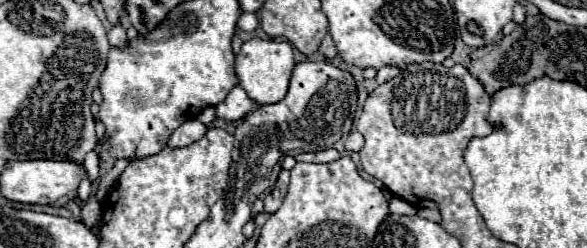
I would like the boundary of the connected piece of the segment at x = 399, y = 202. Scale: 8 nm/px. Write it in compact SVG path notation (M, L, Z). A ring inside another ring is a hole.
M392 197L390 213L396 213L396 215L416 215L416 207L410 205L408 201L400 199L400 197Z

